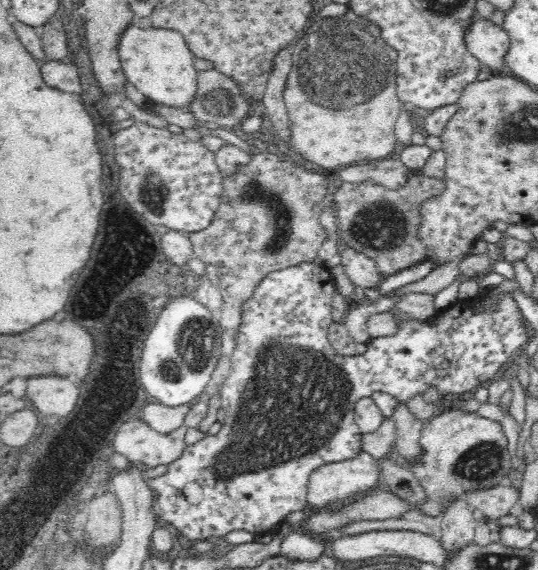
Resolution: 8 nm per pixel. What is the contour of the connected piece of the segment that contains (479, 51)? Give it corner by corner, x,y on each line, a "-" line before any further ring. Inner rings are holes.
471,17
469,28
465,30
465,47
480,63
487,64
493,70
500,70
504,63
503,56
510,46
510,36
492,20

